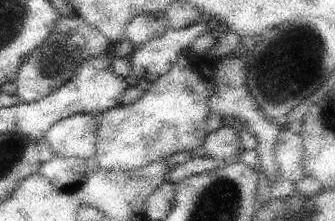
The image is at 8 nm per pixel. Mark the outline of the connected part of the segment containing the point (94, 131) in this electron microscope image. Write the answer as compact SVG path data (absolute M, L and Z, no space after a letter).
M75 114L58 121L44 135L56 156L84 160L95 156L99 121L89 114Z

